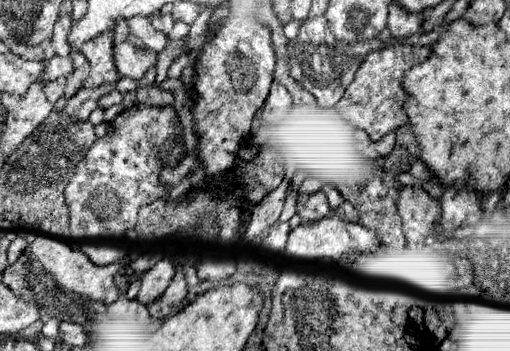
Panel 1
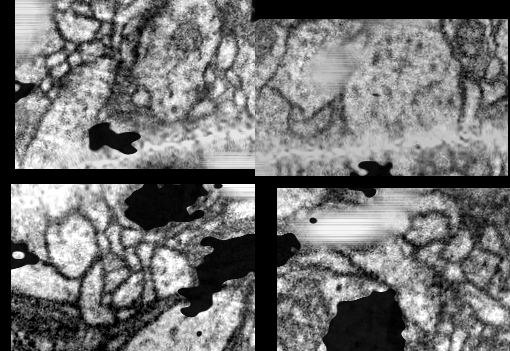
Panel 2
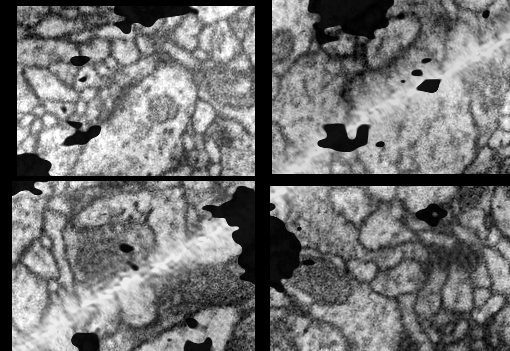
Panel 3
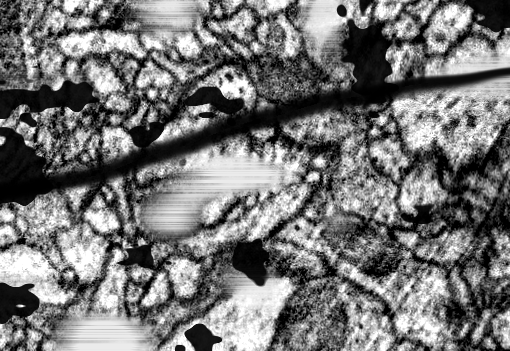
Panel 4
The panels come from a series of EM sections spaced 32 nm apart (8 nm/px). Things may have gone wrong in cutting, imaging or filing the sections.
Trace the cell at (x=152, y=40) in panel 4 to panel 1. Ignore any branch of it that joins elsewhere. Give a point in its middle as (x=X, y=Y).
(x=165, y=23)

